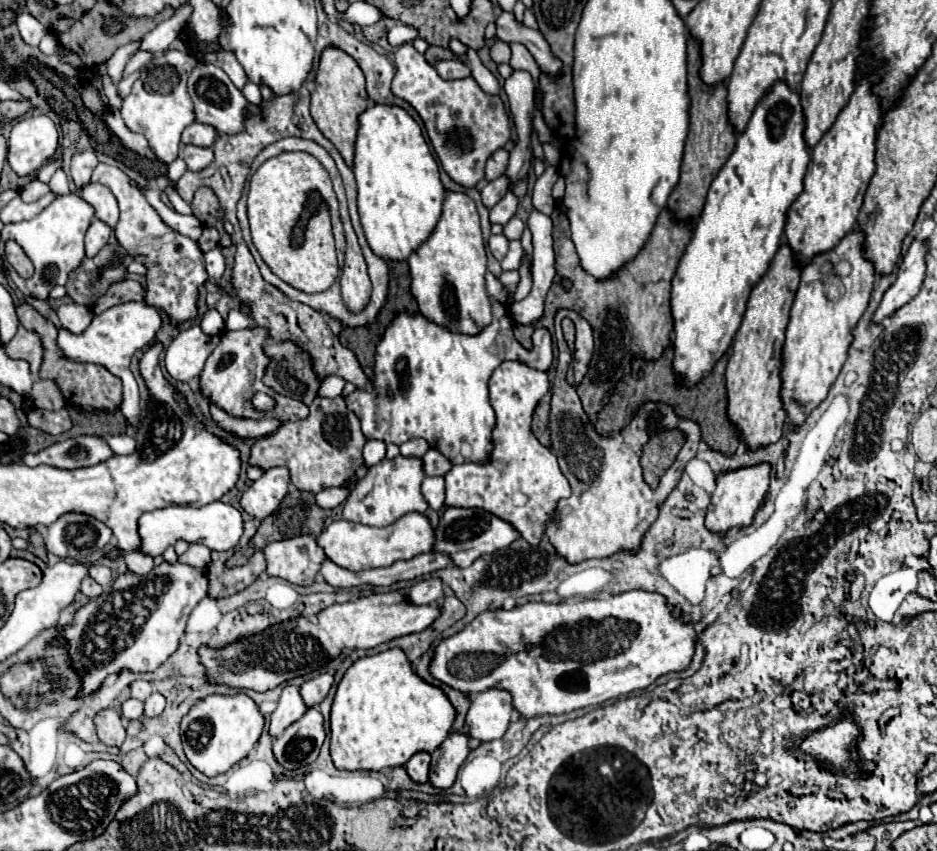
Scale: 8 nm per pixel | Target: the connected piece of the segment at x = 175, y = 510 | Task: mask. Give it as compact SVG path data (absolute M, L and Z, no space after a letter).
M214 501L204 507L166 507L152 513L144 513L144 517L140 517L140 537L144 541L144 553L152 557L164 553L164 549L168 545L174 545L178 539L184 539L188 543L202 543L212 551L228 551L238 545L242 531L242 513L222 501Z

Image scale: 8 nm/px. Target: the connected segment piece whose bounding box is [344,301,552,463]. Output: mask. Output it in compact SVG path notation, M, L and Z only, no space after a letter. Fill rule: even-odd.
M492 301L492 323L486 325L476 335L464 335L464 333L452 333L442 325L436 325L434 321L426 319L422 313L408 313L402 311L394 317L386 333L382 335L382 341L376 345L374 355L374 379L366 385L364 391L356 391L346 395L346 405L350 411L356 413L356 417L362 423L362 431L366 439L382 439L386 443L404 443L414 437L422 437L430 443L430 447L436 447L440 453L444 453L452 463L466 463L466 461L486 461L488 453L492 451L492 425L494 425L494 409L488 401L488 379L492 371L502 363L510 359L524 361L526 365L532 365L534 369L548 371L552 365L552 339L546 329L536 329L532 335L534 347L532 351L524 349L514 333L512 333L512 317L508 309L500 301ZM388 385L394 391L394 397L388 399L386 389ZM468 443L472 453L466 459L460 453L460 445Z

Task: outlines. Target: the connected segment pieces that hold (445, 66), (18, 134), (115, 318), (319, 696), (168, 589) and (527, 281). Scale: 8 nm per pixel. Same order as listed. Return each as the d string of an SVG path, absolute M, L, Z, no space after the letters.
M448 59L448 61L438 61L436 71L440 73L440 77L444 79L462 79L462 77L470 77L470 67L466 63L462 63L460 59Z
M36 115L24 121L18 121L12 127L8 139L7 160L18 175L34 173L48 159L52 159L58 149L58 127L46 115Z
M130 301L130 303L114 305L114 307L106 309L104 313L96 315L92 325L82 335L74 335L74 333L68 333L66 329L60 329L58 331L58 345L68 359L80 361L80 363L100 363L110 373L118 375L124 383L124 399L122 399L120 409L130 423L138 423L138 417L140 417L138 383L136 383L136 379L132 379L128 365L130 365L132 355L138 349L150 347L154 343L160 327L162 327L162 317L160 317L160 311L156 307L152 307L148 303Z
M328 673L318 675L318 677L302 683L300 693L302 693L302 697L304 697L304 703L306 703L308 707L320 703L320 701L328 695L332 683L334 683L334 675L328 675Z
M164 561L146 577L132 571L118 575L112 581L112 593L104 591L96 601L84 605L64 629L64 637L70 641L72 663L84 679L82 695L96 691L110 673L120 669L156 671L178 649L192 609L206 595L206 569L196 569L180 561Z
M524 259L522 267L520 267L518 271L520 271L520 285L518 285L518 289L516 289L514 301L522 301L522 299L526 299L526 297L528 297L528 293L530 293L530 289L532 289L532 277L530 277L530 265L528 265L528 261L526 261L526 259Z

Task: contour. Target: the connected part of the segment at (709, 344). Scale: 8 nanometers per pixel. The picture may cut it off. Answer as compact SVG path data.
M778 81L756 105L746 129L736 139L736 149L708 189L706 205L694 227L694 237L686 245L672 281L674 369L684 377L684 381L688 381L688 385L696 385L696 381L700 381L700 377L704 377L704 373L708 373L708 369L712 369L712 365L730 347L746 311L752 285L766 273L768 261L772 261L782 243L788 209L804 189L804 173L810 161L810 147L806 145L804 129L806 115L800 105L798 91L786 81Z

